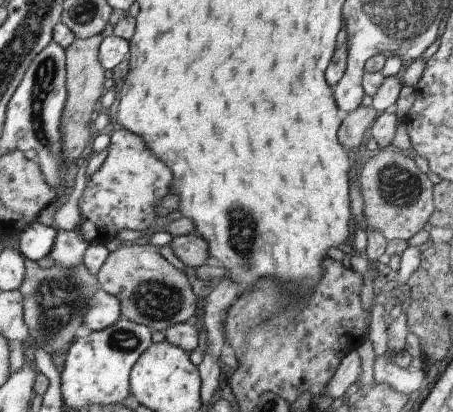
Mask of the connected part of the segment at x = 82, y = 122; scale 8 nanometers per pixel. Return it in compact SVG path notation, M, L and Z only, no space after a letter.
M101 34L91 36L87 39L74 37L74 42L64 51L64 70L66 73L65 89L66 98L60 117L60 144L61 155L64 163L70 168L72 163L81 155L89 139L89 123L91 121L91 112L97 99L104 94L102 83L104 82L104 69L98 62L97 52Z

